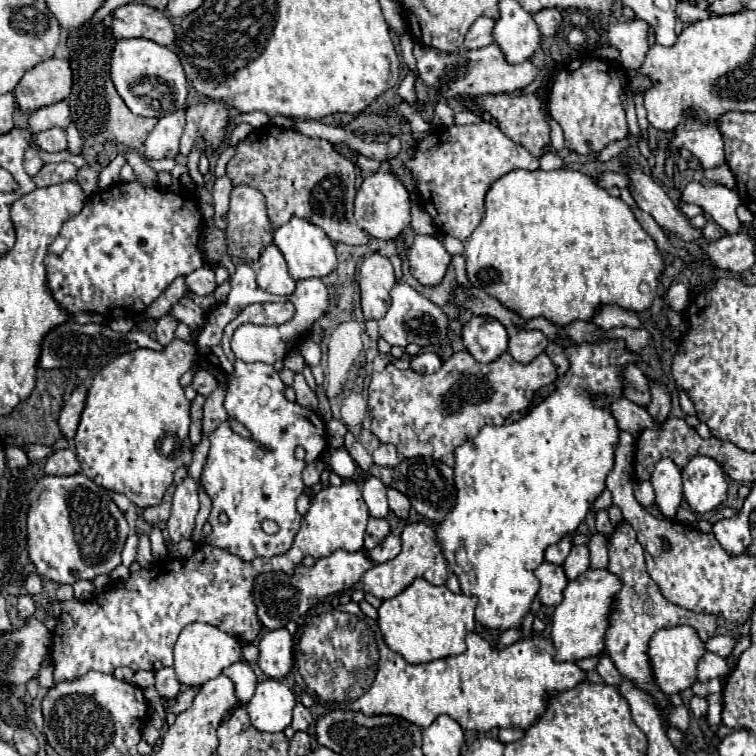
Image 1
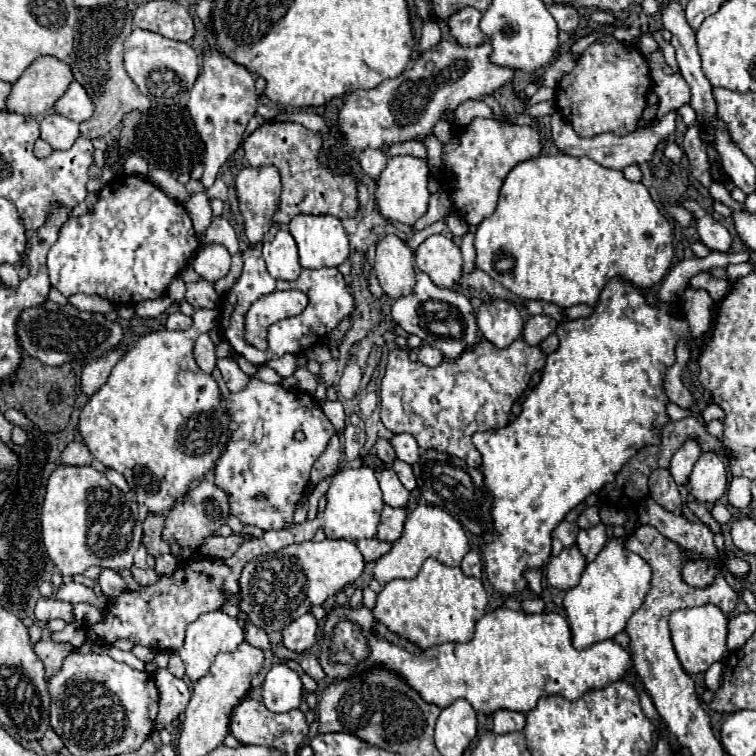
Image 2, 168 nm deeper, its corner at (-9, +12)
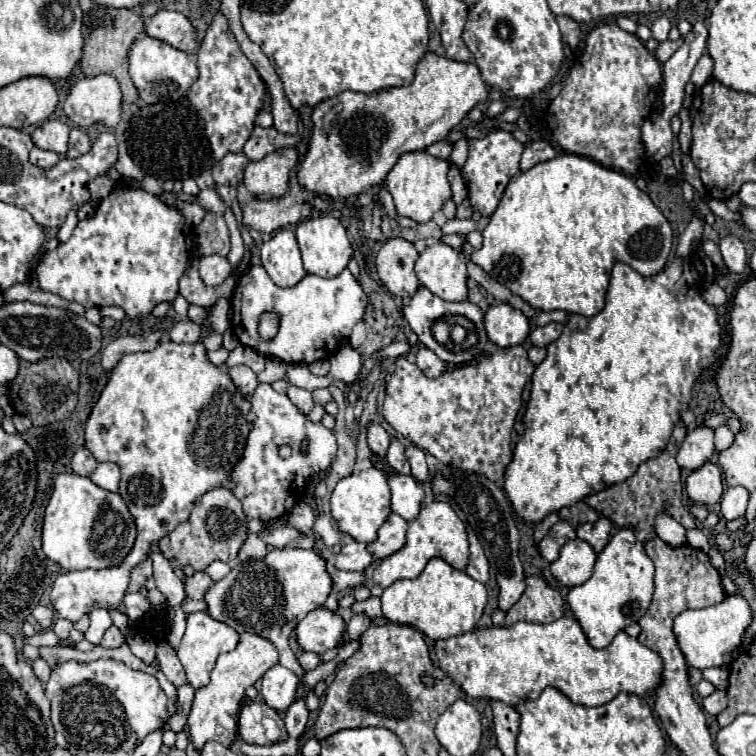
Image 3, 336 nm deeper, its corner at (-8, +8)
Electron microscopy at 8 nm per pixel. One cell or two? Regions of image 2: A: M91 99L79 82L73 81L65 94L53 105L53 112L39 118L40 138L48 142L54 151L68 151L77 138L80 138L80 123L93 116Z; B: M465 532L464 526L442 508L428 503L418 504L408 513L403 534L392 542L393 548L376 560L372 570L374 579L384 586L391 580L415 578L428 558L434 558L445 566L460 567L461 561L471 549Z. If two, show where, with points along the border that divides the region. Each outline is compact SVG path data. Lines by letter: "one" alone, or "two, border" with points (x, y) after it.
A: two, border (53, 112), (64, 115), (79, 123)
B: one

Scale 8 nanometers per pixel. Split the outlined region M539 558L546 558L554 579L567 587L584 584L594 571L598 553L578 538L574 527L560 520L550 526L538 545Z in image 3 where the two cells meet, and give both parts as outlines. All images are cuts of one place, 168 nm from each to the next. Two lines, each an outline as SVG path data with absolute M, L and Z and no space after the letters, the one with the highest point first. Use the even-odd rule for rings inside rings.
M560 520L554 526L550 526L542 540L539 541L537 547L539 551L539 558L546 558L546 564L556 561L560 555L560 549L566 541L577 538L574 527L570 526L568 522Z
M577 537L566 541L559 558L549 564L549 570L554 579L572 588L584 584L592 576L597 557L592 545Z

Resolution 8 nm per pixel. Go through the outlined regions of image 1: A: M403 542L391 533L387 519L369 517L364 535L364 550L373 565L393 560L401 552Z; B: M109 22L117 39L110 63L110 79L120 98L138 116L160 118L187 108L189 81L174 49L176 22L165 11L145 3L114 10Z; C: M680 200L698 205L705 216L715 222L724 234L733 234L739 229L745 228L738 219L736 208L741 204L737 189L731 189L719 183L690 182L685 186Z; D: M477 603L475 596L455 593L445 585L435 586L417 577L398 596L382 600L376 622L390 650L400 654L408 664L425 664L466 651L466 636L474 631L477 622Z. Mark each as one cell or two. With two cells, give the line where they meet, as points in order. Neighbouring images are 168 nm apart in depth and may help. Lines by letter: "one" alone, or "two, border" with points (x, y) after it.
A: two, border (391, 533), (380, 543), (365, 551)
B: two, border (117, 40), (120, 38), (145, 37), (171, 48)
C: one
D: one

